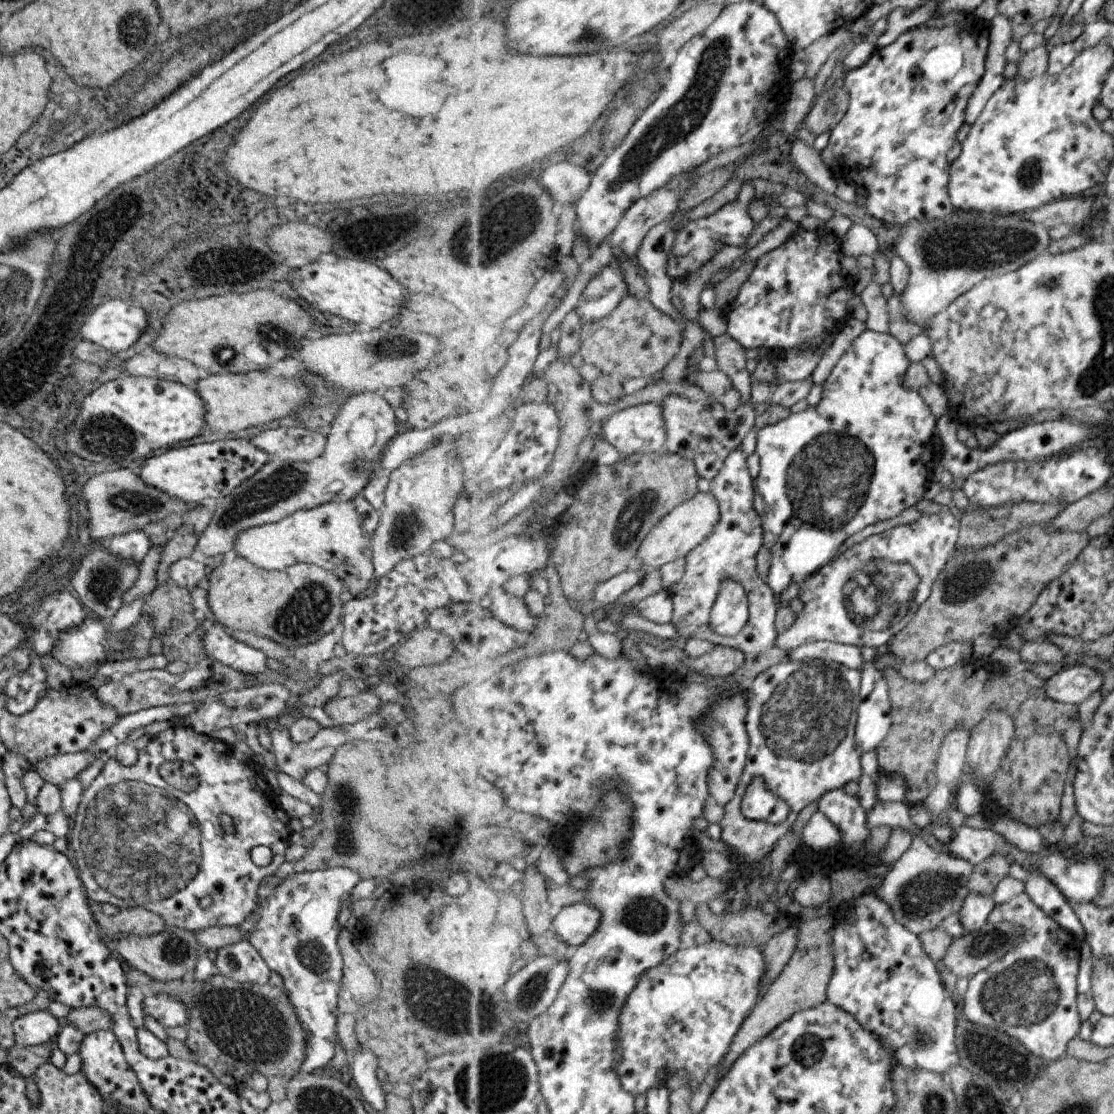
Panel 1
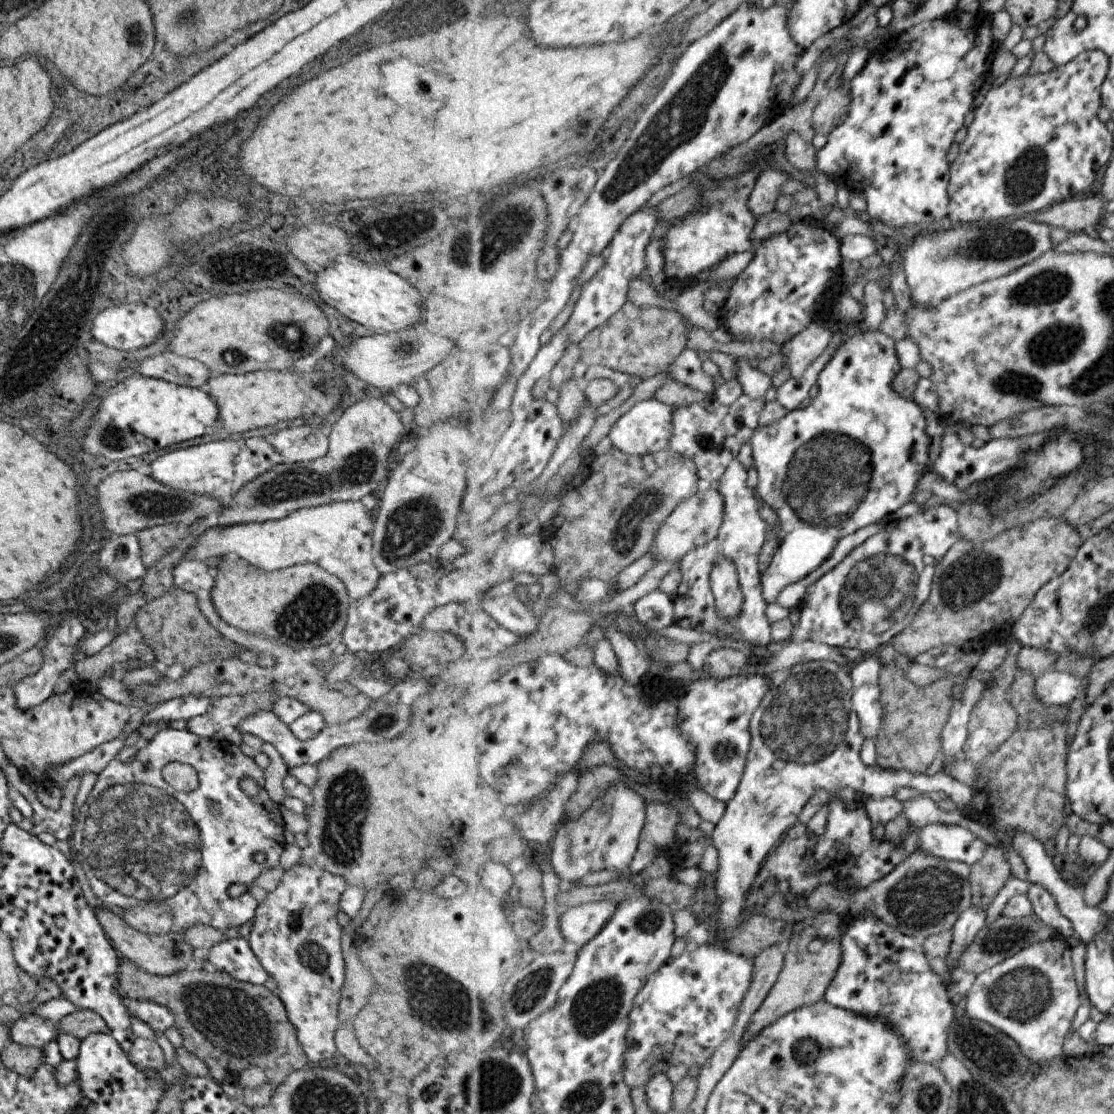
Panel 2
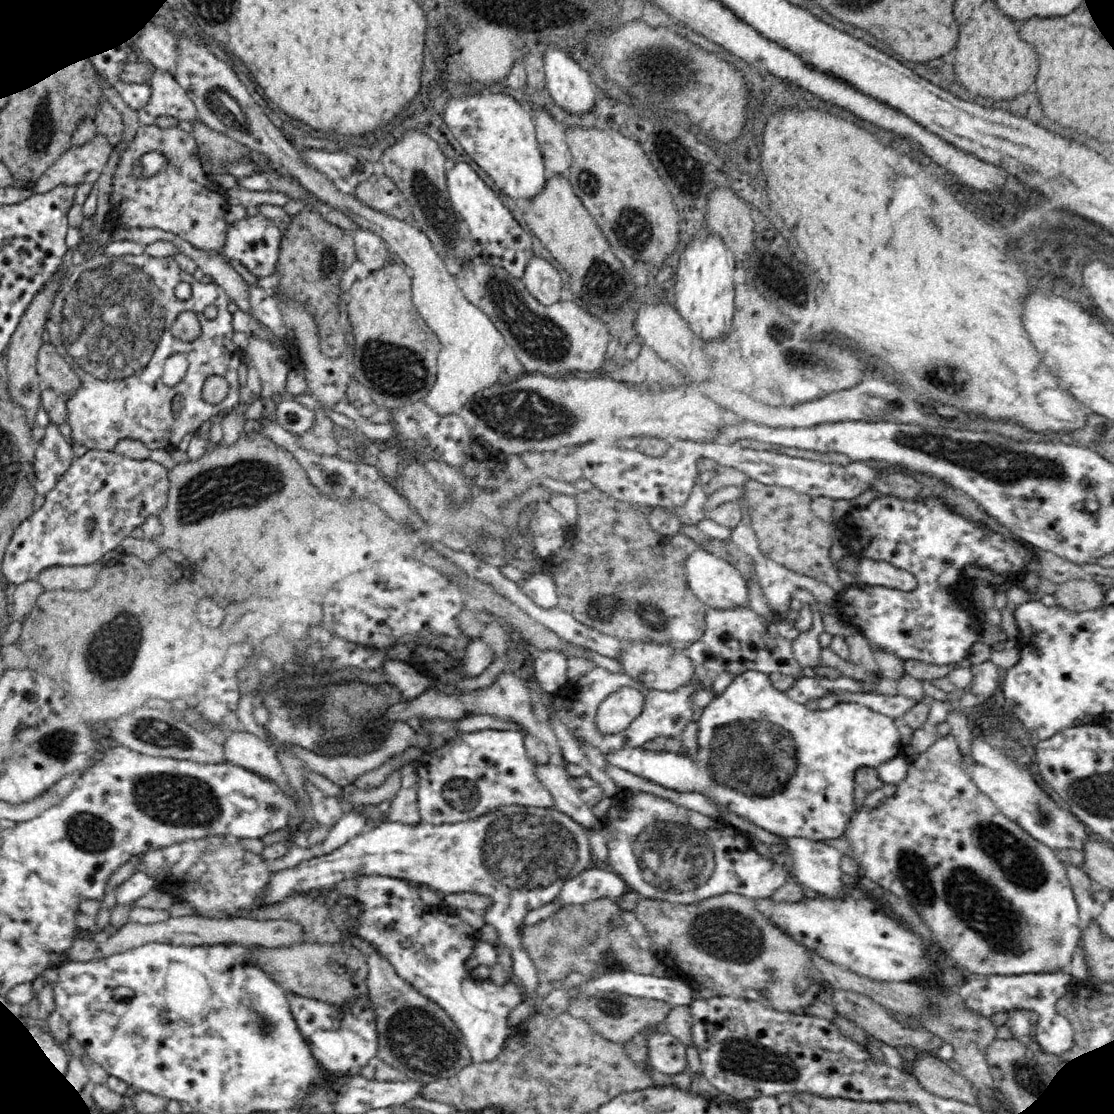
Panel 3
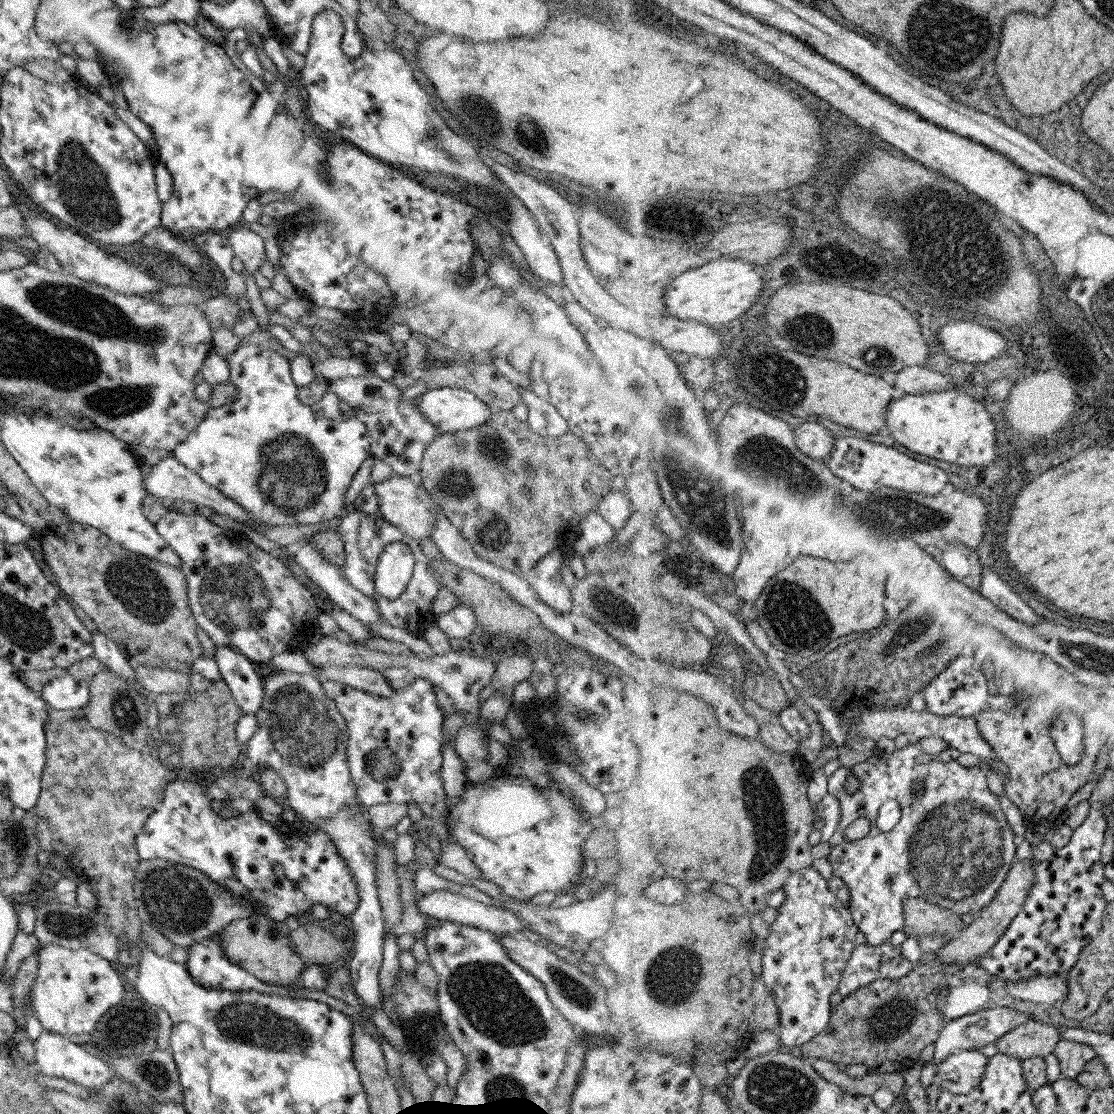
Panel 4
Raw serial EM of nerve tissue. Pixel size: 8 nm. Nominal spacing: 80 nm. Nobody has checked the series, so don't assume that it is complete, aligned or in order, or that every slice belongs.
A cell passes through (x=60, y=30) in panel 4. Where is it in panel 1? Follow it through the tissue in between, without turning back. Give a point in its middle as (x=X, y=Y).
(x=1030, y=4)

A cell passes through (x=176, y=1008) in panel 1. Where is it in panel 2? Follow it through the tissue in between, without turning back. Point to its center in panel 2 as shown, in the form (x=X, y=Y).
(x=159, y=1018)

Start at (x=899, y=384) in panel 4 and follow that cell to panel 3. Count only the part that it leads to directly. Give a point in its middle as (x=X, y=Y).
(x=550, y=137)

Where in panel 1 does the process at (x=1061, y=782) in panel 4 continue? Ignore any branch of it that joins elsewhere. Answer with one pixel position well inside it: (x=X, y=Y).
(x=67, y=721)

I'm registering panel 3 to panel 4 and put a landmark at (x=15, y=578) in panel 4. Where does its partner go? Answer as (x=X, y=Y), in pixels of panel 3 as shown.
(x=793, y=1040)

